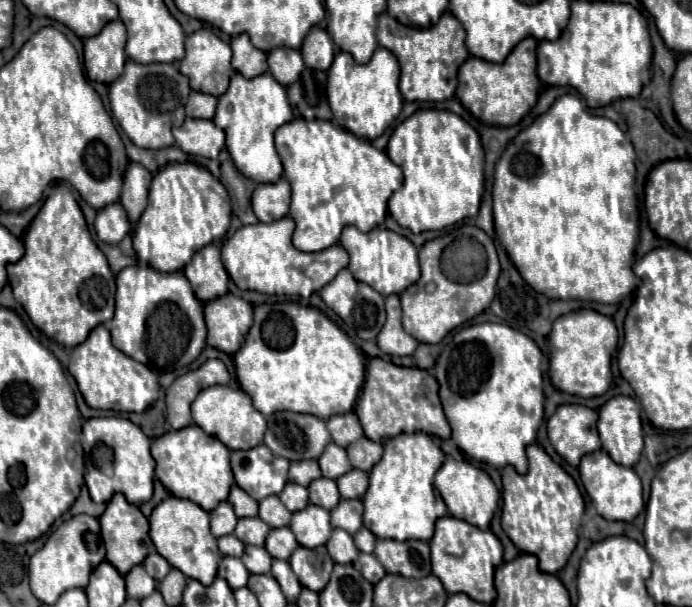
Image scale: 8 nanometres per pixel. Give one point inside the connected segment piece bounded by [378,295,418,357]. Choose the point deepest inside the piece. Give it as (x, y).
(392, 340)

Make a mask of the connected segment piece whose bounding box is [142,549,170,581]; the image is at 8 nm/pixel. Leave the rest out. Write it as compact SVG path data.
M152 549L152 553L148 553L148 557L144 559L142 565L150 573L150 577L154 577L156 581L164 579L166 573L168 573L168 569L170 569L170 563L158 551L154 551L154 549Z

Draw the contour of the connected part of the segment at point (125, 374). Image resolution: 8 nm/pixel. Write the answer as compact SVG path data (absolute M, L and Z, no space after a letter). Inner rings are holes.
M98 325L84 343L72 349L68 371L76 379L82 397L92 409L142 413L158 399L158 373L116 349L104 325Z

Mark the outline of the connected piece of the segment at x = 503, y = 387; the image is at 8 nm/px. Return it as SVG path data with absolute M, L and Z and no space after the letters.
M490 322L464 327L462 331L454 333L452 341L442 349L434 365L434 377L440 383L440 401L452 427L452 441L470 459L492 467L512 465L518 473L528 469L526 445L536 439L538 425L544 420L542 358L544 356L538 345L522 331Z

